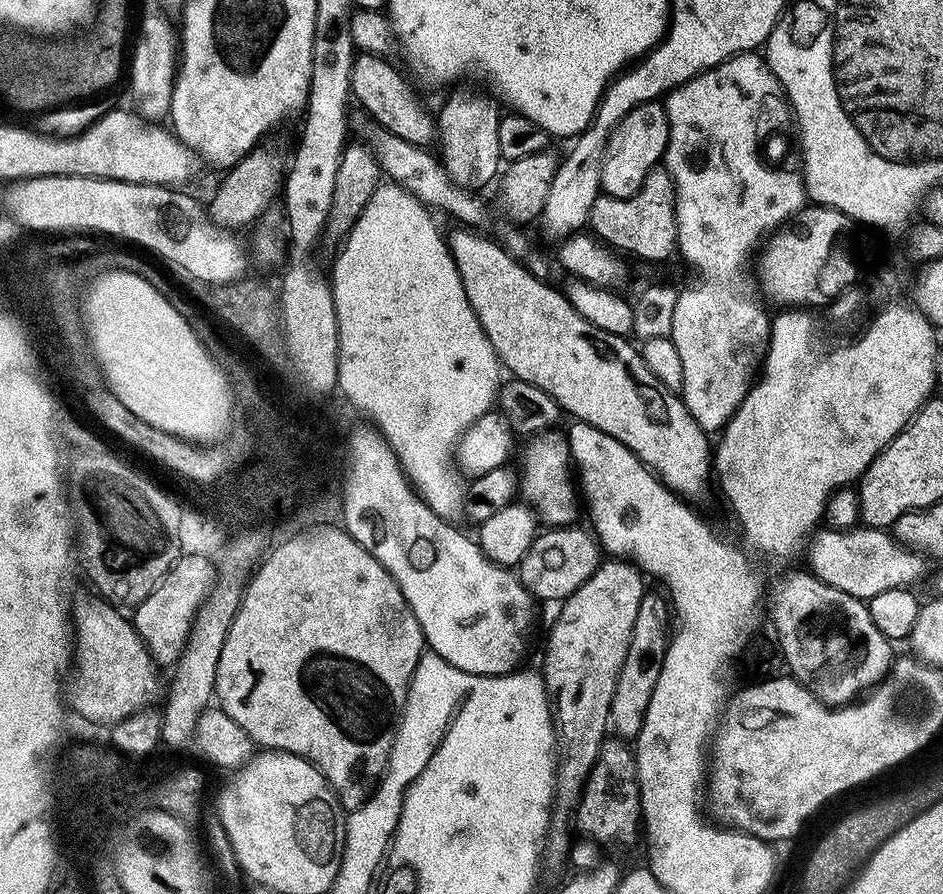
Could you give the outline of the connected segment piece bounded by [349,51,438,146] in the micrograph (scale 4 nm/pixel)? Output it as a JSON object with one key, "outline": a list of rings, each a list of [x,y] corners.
{"outline":[[[361,51],[355,57],[349,70],[349,89],[351,95],[373,116],[375,123],[392,131],[398,138],[412,144],[428,146],[437,139],[437,121],[433,113],[416,97],[415,92],[404,81],[399,70],[387,64],[383,55]]]}

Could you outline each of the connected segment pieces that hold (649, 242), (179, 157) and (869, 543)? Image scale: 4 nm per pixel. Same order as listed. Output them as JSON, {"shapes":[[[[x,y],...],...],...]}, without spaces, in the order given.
{"shapes":[[[[667,170],[649,171],[639,192],[626,198],[601,194],[590,210],[588,224],[601,241],[612,240],[613,249],[633,252],[640,260],[668,260],[672,255],[675,257],[678,252],[678,226],[676,187],[672,175]]],[[[135,111],[108,112],[97,124],[89,123],[72,136],[76,144],[48,144],[48,152],[40,152],[40,164],[44,168],[72,168],[72,176],[94,176],[98,180],[121,180],[127,184],[162,184],[184,186],[196,176],[197,153],[184,145],[167,127],[147,124]]],[[[824,526],[813,531],[806,544],[807,552],[807,571],[822,582],[826,582],[826,586],[834,586],[834,590],[842,590],[842,594],[850,594],[854,598],[865,602],[869,602],[876,595],[882,594],[886,590],[907,589],[909,586],[915,586],[914,584],[918,583],[924,576],[925,557],[912,548],[907,548],[905,544],[901,544],[891,531],[882,528],[855,526],[845,530]]]]}

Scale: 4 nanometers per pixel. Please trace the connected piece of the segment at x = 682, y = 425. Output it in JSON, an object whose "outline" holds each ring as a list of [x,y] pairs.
{"outline":[[[464,226],[457,227],[456,229],[458,230],[456,233],[453,234],[452,237],[450,235],[447,237],[446,243],[448,246],[448,251],[452,253],[452,260],[453,262],[456,263],[456,268],[460,272],[460,277],[462,278],[462,286],[466,290],[466,298],[470,302],[470,306],[474,310],[474,314],[478,318],[478,322],[482,326],[482,330],[486,334],[488,341],[490,342],[492,346],[494,346],[494,350],[496,351],[496,357],[499,358],[501,365],[503,365],[503,367],[507,369],[507,371],[509,368],[509,370],[512,371],[511,375],[515,377],[515,379],[521,380],[522,382],[529,383],[531,384],[531,386],[536,386],[540,390],[544,390],[546,394],[550,396],[550,398],[554,398],[554,402],[558,403],[560,408],[565,413],[567,413],[567,415],[569,412],[569,414],[572,415],[572,418],[575,418],[576,420],[581,420],[582,422],[586,422],[590,426],[594,426],[598,430],[602,430],[606,434],[610,434],[610,438],[618,438],[618,442],[622,442],[622,446],[626,446],[629,450],[631,450],[632,453],[634,453],[635,456],[638,459],[640,459],[640,461],[643,462],[645,466],[647,466],[648,469],[650,469],[654,473],[656,479],[659,480],[660,483],[665,484],[665,486],[668,487],[669,492],[675,492],[677,496],[689,502],[696,502],[696,499],[698,499],[699,496],[702,495],[703,492],[707,490],[708,480],[710,484],[710,477],[713,475],[713,472],[714,472],[714,452],[713,452],[713,449],[710,447],[710,444],[708,448],[708,440],[710,440],[709,433],[704,432],[702,430],[702,426],[698,426],[698,422],[694,422],[694,418],[690,414],[690,410],[686,410],[686,406],[684,405],[683,399],[681,399],[681,397],[677,395],[677,393],[673,391],[673,389],[668,388],[666,385],[664,385],[662,381],[660,381],[659,378],[657,378],[655,373],[652,372],[650,366],[646,364],[643,357],[641,356],[641,349],[637,347],[637,345],[636,346],[632,345],[630,342],[632,341],[631,339],[625,338],[623,336],[619,336],[618,334],[610,334],[606,330],[602,330],[598,326],[594,326],[594,322],[586,322],[586,318],[582,318],[582,314],[578,314],[578,310],[574,310],[574,306],[572,305],[572,303],[569,302],[567,295],[565,295],[565,293],[561,291],[561,289],[559,292],[558,289],[551,288],[551,286],[548,285],[550,283],[545,282],[543,279],[536,277],[535,274],[533,274],[528,269],[528,267],[526,267],[523,263],[521,263],[519,259],[516,259],[515,257],[511,256],[510,253],[508,253],[508,250],[506,249],[503,243],[498,242],[498,244],[495,244],[494,241],[487,240],[487,238],[484,236],[479,236],[480,234],[479,231],[469,230],[467,227],[464,227]]]}

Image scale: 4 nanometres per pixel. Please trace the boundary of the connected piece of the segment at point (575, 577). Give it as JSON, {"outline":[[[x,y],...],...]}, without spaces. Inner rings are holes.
{"outline":[[[565,526],[549,527],[541,531],[528,553],[520,559],[518,575],[521,583],[529,594],[537,601],[556,600],[563,602],[567,596],[574,594],[594,570],[602,563],[602,549],[595,532],[587,527]]]}

